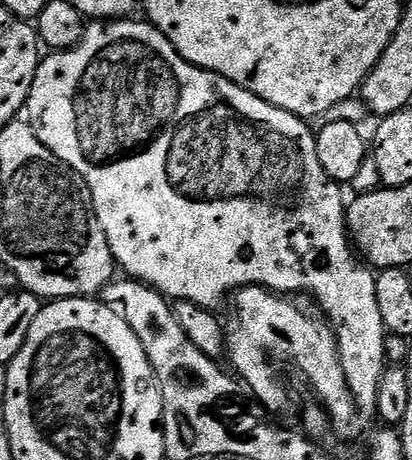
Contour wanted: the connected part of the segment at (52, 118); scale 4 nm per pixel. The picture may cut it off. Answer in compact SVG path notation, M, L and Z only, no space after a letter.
M125 17L123 19L109 19L107 21L92 21L85 26L84 35L79 44L69 50L53 50L51 53L45 54L40 61L40 67L36 70L36 76L32 82L32 88L28 94L28 102L26 104L26 122L34 129L34 133L38 137L38 141L42 141L42 145L46 145L46 149L53 151L63 163L70 165L70 169L74 169L86 181L86 185L92 194L92 204L96 210L98 217L98 225L102 225L102 233L106 233L106 241L110 245L110 253L116 261L117 268L125 276L131 277L138 283L144 283L148 287L159 291L161 295L172 301L190 301L194 305L202 305L209 309L219 308L219 303L224 298L231 296L240 290L241 287L265 287L267 291L277 292L285 297L299 296L299 291L304 295L313 295L320 302L319 310L325 319L332 325L332 332L336 335L336 344L340 350L340 364L346 373L346 381L348 388L355 399L357 408L361 412L375 412L376 402L378 401L378 389L380 382L386 370L386 360L384 358L384 322L382 321L382 312L378 310L378 289L376 288L376 275L358 258L357 252L354 250L354 244L348 233L348 216L346 214L346 198L342 192L341 184L335 183L326 173L326 169L322 169L322 161L318 161L318 145L316 144L316 136L313 128L309 126L303 119L299 119L296 115L292 115L288 111L278 109L274 105L270 105L266 101L262 101L254 93L250 93L246 89L242 89L238 85L234 85L228 79L223 79L221 75L216 75L213 71L204 71L201 67L196 67L193 63L187 63L184 58L176 52L174 45L170 45L170 41L160 30L153 27L147 21L139 23L136 17Z

